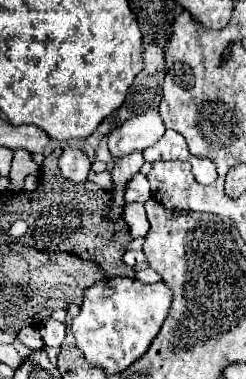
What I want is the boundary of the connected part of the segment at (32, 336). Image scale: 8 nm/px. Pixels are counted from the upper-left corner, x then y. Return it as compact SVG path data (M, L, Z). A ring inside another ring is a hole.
M22 328L20 332L16 332L16 336L18 336L18 340L20 340L24 346L28 346L30 350L44 346L44 342L42 342L42 338L40 338L40 334L38 334L38 328Z

